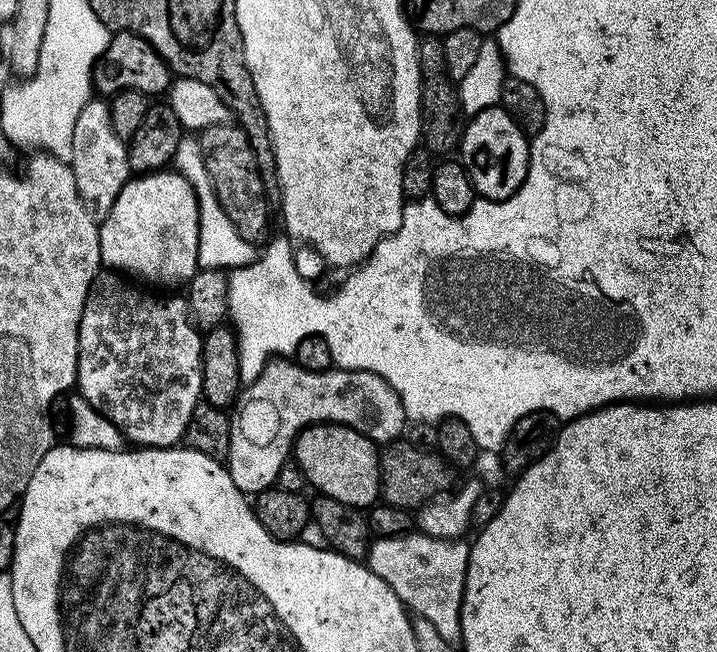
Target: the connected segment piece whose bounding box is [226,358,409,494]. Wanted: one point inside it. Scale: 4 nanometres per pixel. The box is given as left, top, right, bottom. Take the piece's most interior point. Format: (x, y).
(285, 398)

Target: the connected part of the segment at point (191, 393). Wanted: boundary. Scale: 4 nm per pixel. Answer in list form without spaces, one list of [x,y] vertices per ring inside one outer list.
[[[104,270],[97,275],[96,281],[90,286],[78,330],[78,366],[76,367],[75,387],[78,389],[78,395],[86,398],[86,402],[90,402],[90,406],[94,406],[94,410],[98,410],[98,414],[110,418],[110,422],[114,422],[114,426],[118,426],[125,441],[132,443],[133,440],[133,445],[146,448],[171,448],[183,441],[186,422],[190,422],[190,414],[194,410],[194,406],[201,403],[202,400],[200,390],[202,386],[202,366],[200,365],[202,336],[196,325],[192,323],[191,316],[188,315],[188,301],[183,295],[155,296],[152,292],[143,292],[142,289],[127,284],[123,279],[127,280],[115,271]]]

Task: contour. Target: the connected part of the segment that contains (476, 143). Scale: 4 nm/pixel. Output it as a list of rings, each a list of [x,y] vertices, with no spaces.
[[[503,106],[483,108],[463,125],[458,145],[462,161],[472,185],[485,200],[505,200],[522,186],[528,173],[530,140],[520,123]]]

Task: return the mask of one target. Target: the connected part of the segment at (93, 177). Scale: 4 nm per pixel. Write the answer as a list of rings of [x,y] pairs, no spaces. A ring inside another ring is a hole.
[[[89,98],[74,122],[74,146],[72,147],[72,173],[78,186],[78,194],[96,214],[107,214],[114,206],[122,186],[130,179],[128,150],[125,141],[114,134],[110,122],[109,101],[104,98]]]

